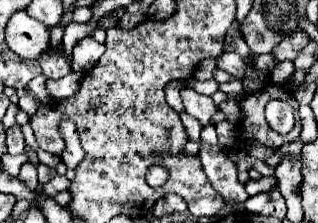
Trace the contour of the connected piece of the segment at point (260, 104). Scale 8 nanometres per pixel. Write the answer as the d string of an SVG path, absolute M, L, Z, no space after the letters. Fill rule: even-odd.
M265 85L259 93L253 95L245 95L241 99L241 111L243 111L243 123L239 129L239 139L255 139L259 143L269 143L271 149L281 147L287 141L293 141L299 131L301 131L301 121L299 115L295 115L295 127L291 133L287 135L279 135L277 131L273 131L269 127L269 123L263 117L263 109L271 99L281 99L281 101L291 101L293 103L293 95L285 93L285 89L281 85Z

